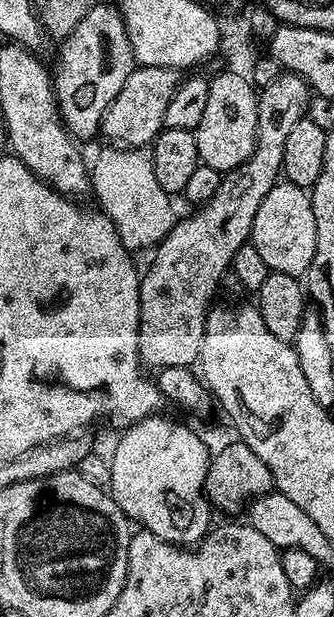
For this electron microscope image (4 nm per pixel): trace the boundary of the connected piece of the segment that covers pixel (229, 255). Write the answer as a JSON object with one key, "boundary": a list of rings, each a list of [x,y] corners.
{"boundary":[[[283,72],[272,80],[272,84],[261,87],[257,91],[258,112],[256,114],[256,144],[252,156],[244,164],[234,170],[225,171],[220,180],[220,188],[197,207],[195,214],[187,218],[179,217],[174,227],[163,236],[153,251],[154,259],[150,267],[144,270],[138,284],[140,296],[140,320],[138,321],[138,360],[143,367],[151,366],[154,372],[166,366],[193,367],[199,361],[202,352],[202,341],[206,331],[206,314],[215,301],[214,293],[222,282],[222,277],[231,269],[236,252],[250,242],[252,220],[256,220],[256,211],[260,208],[264,196],[279,181],[282,174],[282,161],[284,160],[284,144],[292,127],[300,124],[300,120],[307,117],[310,112],[310,99],[312,91],[309,83],[300,76]]]}

